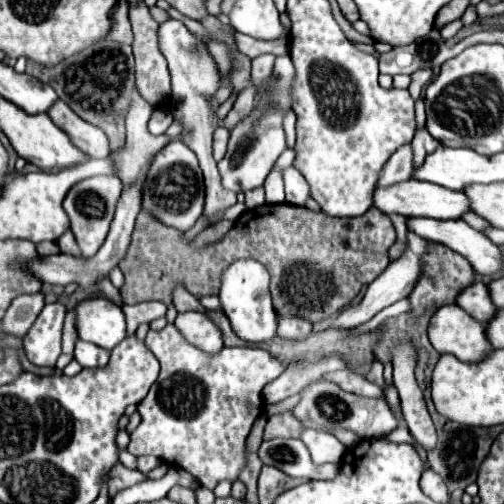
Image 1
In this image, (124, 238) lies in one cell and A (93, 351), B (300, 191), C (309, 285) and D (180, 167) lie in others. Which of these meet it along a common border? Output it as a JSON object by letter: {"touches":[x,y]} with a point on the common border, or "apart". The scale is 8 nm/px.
{"A":"apart","B":"apart","C":{"touches":[130,238]},"D":{"touches":[140,190]}}

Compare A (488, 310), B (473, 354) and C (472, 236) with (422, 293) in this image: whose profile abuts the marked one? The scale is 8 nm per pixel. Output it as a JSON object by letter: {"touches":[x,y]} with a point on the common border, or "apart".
{"A":{"touches":[460,290]},"B":{"touches":[443,305]},"C":{"touches":[456,253]}}

